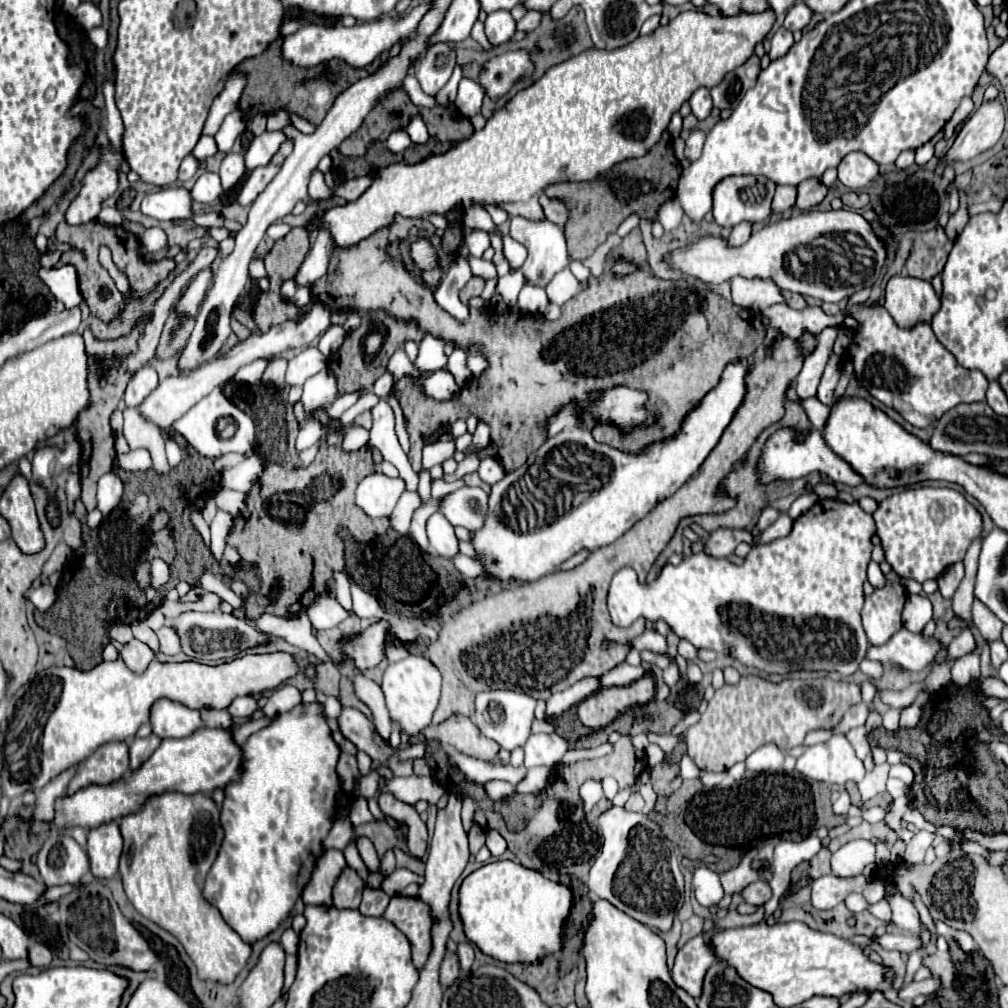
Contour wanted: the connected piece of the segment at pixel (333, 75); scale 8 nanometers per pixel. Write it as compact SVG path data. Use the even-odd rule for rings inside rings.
M278 38L260 56L248 58L240 64L240 68L248 74L248 84L246 84L244 94L240 98L240 110L246 114L252 114L252 112L254 114L256 112L270 114L270 112L288 108L290 112L306 118L314 126L318 126L318 122L322 122L322 118L328 114L330 106L334 104L334 98L338 98L338 94L342 94L342 90L346 90L346 86L352 86L354 82L377 71L386 59L396 56L401 50L401 45L395 44L392 50L384 52L370 66L364 69L354 68L354 70L368 70L368 72L354 72L344 60L336 60L336 58L330 62L322 62L318 66L312 66L312 68L294 66L282 58L280 46L282 46L282 42ZM324 90L328 90L328 96Z

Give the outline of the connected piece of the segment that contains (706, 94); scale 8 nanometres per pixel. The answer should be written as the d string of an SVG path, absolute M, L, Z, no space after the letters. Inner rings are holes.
M698 88L692 96L690 96L690 104L692 104L692 114L698 120L704 120L710 110L712 110L712 98L710 98L710 90L708 88Z

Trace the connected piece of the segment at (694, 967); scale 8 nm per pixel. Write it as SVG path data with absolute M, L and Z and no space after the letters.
M698 934L690 942L686 942L686 946L680 948L676 954L672 968L674 984L686 990L690 996L700 996L702 978L714 960L714 948L702 934Z

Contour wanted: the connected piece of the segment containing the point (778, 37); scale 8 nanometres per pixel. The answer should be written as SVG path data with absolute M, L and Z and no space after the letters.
M778 28L776 30L776 34L772 36L772 40L770 40L770 52L768 52L768 56L770 56L770 60L776 60L776 58L780 58L780 56L784 56L788 50L790 50L790 46L794 44L794 38L792 38L792 32L790 30L786 30L786 28Z

